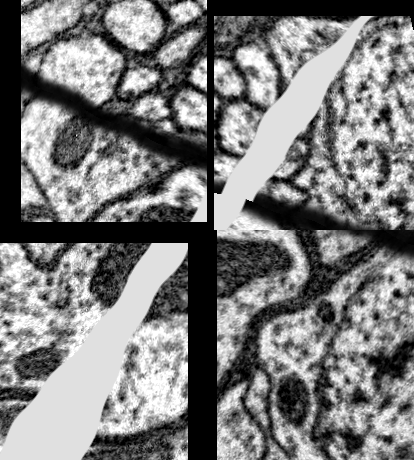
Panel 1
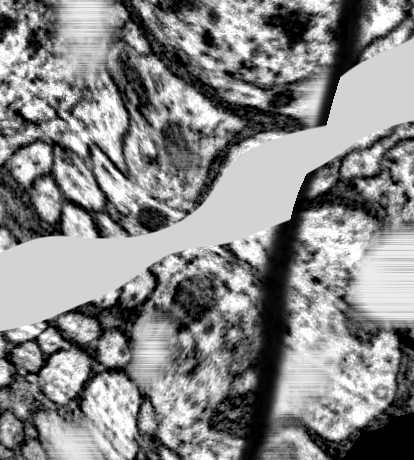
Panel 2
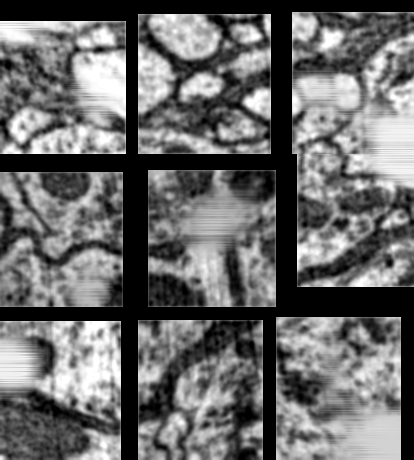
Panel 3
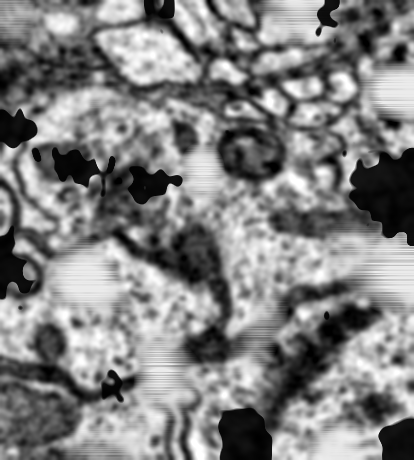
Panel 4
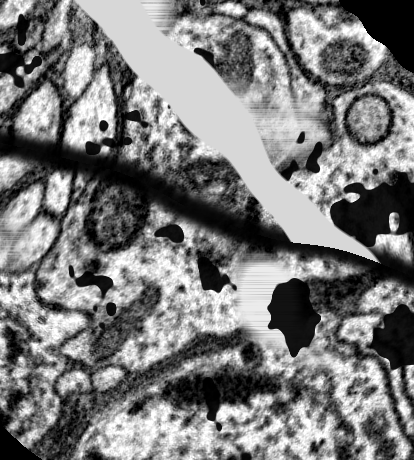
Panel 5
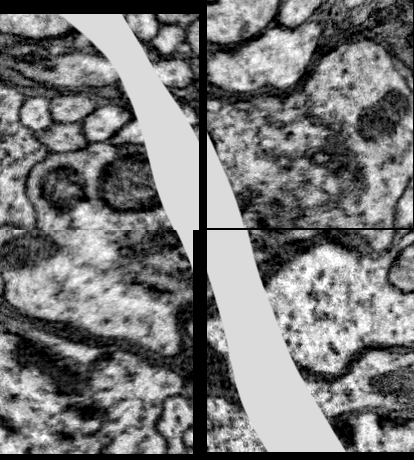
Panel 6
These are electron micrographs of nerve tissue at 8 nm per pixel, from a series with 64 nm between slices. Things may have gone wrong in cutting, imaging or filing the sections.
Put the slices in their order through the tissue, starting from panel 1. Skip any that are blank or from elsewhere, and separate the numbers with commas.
1, 2, 3, 4, 5, 6

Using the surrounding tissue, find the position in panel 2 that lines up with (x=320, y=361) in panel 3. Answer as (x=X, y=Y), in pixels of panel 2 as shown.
(x=260, y=41)

